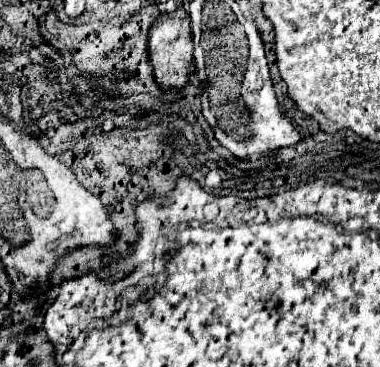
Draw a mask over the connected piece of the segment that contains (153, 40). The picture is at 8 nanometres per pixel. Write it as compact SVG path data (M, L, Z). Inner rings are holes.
M179 8L171 16L159 16L149 32L149 60L153 64L153 76L157 86L167 92L171 88L181 90L189 82L189 72L193 68L193 40L189 28L189 14Z

